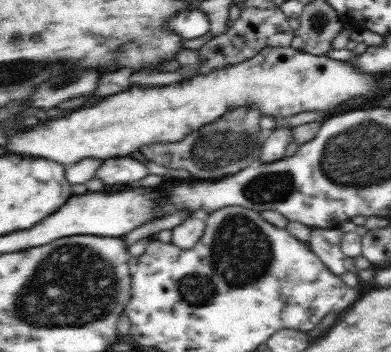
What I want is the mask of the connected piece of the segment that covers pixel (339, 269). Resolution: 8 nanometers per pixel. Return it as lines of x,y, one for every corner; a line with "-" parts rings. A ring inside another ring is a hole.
333,227
333,230
311,230
311,248
325,262
325,266
333,274
345,272
345,254
341,251
343,232

